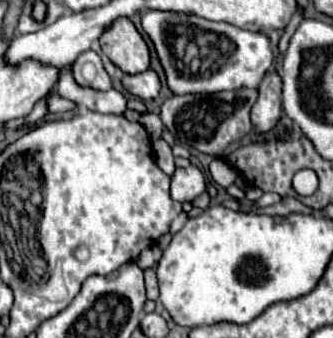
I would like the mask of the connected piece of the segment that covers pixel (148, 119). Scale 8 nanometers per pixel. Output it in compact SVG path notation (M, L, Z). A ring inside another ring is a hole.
M143 114L139 122L147 128L149 138L153 142L155 142L155 140L159 140L159 138L161 138L161 134L165 132L165 126L163 126L163 122L161 122L161 118L159 118L157 114Z

